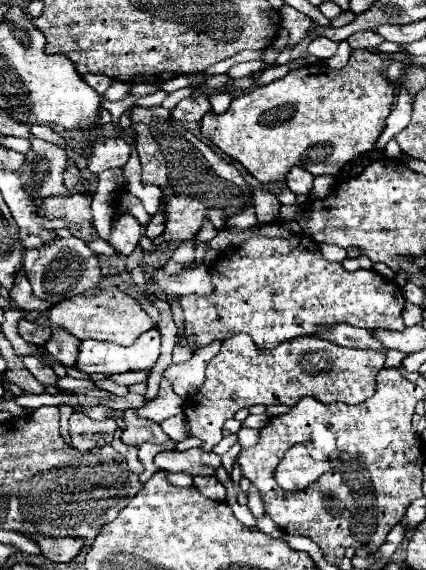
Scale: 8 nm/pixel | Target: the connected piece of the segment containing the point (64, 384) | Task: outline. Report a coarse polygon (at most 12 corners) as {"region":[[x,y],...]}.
{"region":[[72,376],[60,378],[62,390],[100,390],[92,380],[76,380]]}

